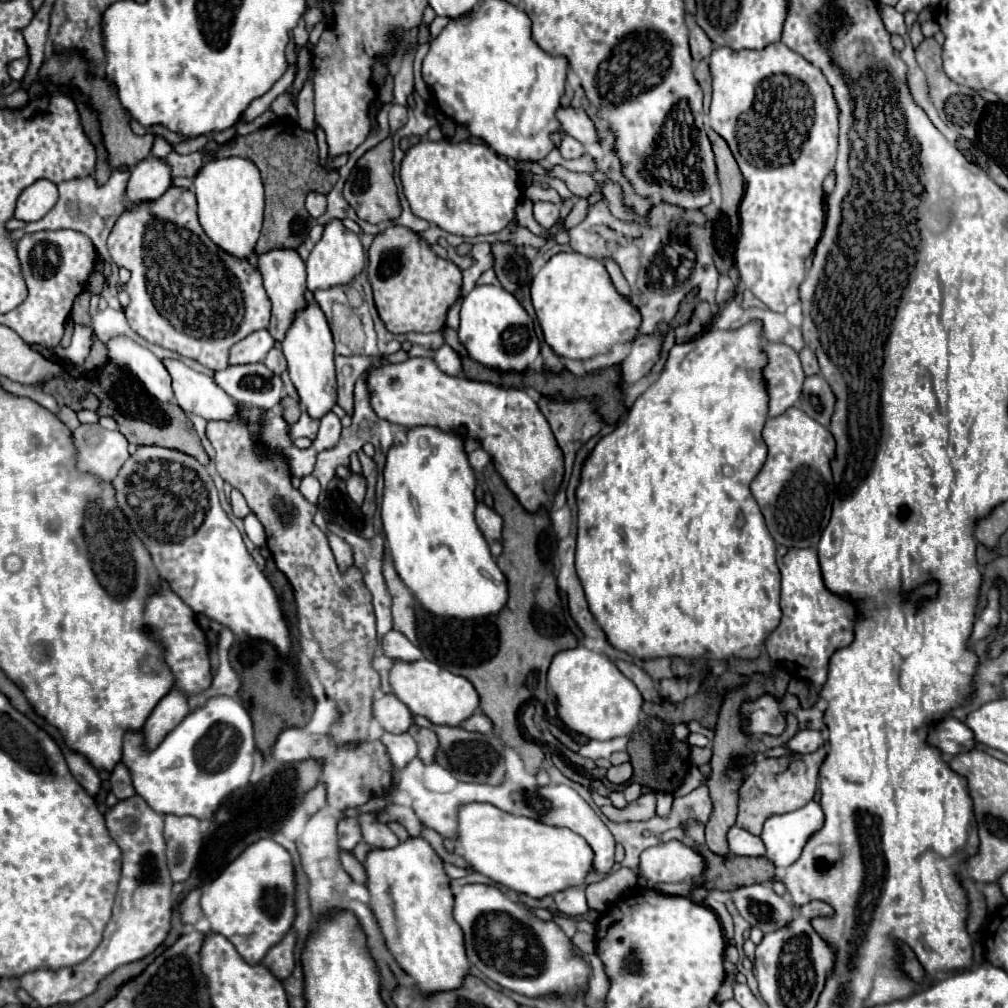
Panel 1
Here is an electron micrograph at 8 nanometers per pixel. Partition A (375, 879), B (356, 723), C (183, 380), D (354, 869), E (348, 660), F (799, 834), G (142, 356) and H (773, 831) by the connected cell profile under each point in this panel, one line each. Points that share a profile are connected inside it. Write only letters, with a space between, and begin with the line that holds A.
A
B E
C
D
F H
G

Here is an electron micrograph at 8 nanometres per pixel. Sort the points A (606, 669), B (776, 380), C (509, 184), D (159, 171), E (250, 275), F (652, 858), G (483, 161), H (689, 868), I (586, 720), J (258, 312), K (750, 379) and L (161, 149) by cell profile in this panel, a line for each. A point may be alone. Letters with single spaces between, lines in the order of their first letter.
A I
B
C G
D
E J
F H
K
L

